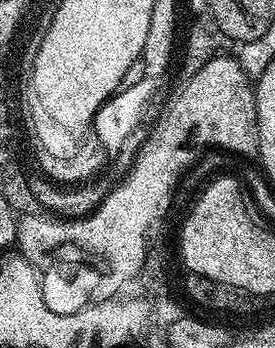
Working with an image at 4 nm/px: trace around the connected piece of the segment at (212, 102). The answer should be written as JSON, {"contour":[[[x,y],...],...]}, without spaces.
{"contour":[[[215,54],[211,57],[200,71],[185,81],[186,85],[170,101],[165,101],[161,109],[162,117],[156,122],[153,121],[154,129],[151,130],[150,137],[148,132],[141,141],[142,149],[139,150],[130,173],[113,185],[90,215],[77,218],[51,218],[46,214],[26,217],[23,215],[19,219],[16,248],[31,264],[37,266],[45,277],[42,280],[42,297],[48,310],[56,310],[56,314],[76,314],[91,304],[107,300],[116,292],[118,284],[138,268],[139,260],[142,259],[142,235],[146,231],[146,225],[155,217],[159,208],[164,208],[164,202],[172,194],[172,185],[178,173],[190,168],[199,159],[200,153],[206,150],[201,148],[215,144],[215,149],[227,153],[234,152],[251,157],[257,153],[259,134],[255,87],[237,57],[222,55]]]}

